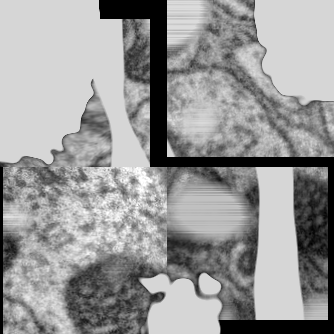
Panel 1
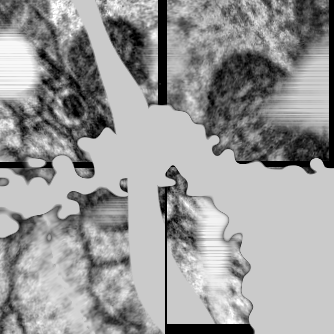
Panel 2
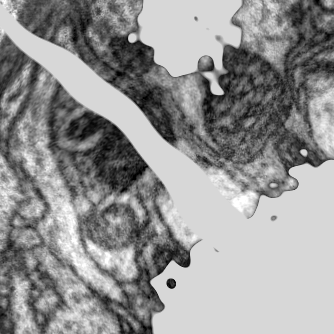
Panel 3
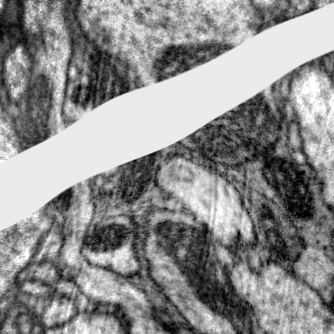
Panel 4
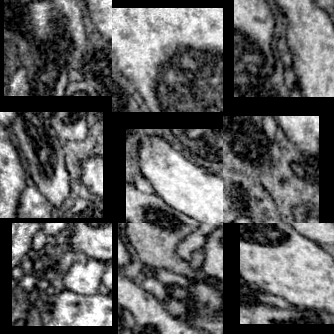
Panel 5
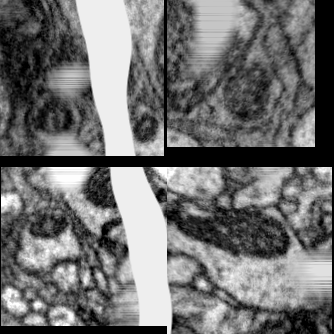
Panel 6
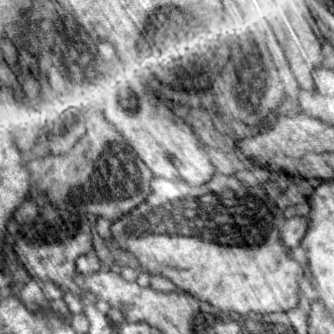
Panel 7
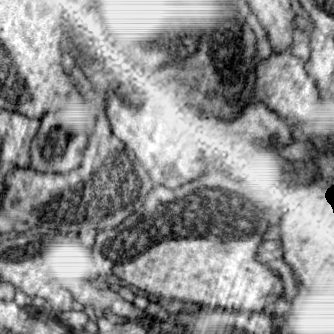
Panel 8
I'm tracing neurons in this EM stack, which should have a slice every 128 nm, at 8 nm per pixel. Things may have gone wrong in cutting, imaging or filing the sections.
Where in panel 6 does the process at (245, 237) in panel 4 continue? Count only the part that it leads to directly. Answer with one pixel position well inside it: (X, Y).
(187, 171)

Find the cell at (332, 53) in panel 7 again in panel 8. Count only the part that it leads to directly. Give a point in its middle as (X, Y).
(301, 41)

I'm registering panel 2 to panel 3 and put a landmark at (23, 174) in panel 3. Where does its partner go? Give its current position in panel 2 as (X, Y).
(18, 136)

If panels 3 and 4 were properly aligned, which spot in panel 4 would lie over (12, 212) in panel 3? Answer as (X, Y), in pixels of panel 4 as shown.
(35, 230)

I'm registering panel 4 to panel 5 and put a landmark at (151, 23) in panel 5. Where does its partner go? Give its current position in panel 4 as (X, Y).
(141, 0)

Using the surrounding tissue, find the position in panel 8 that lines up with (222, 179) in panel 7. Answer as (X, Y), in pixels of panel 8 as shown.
(219, 190)

